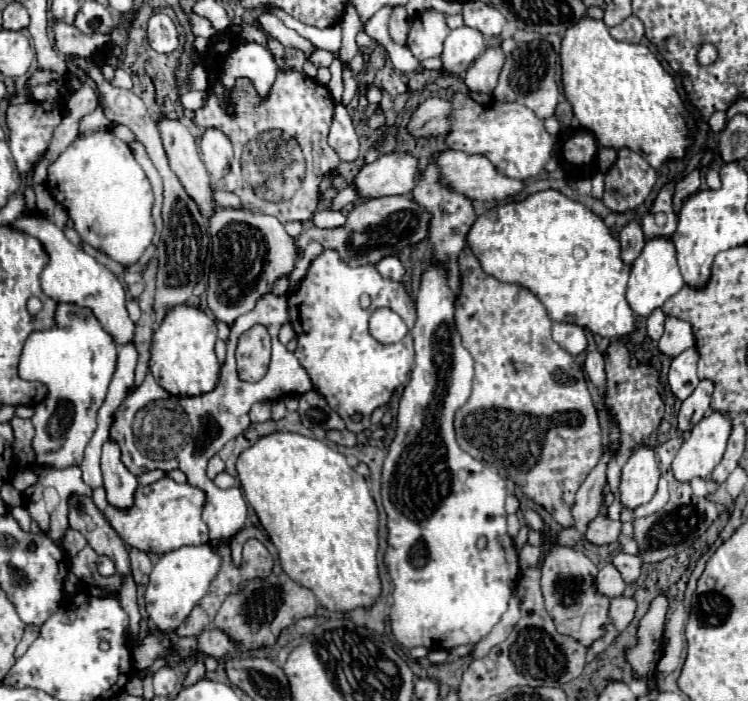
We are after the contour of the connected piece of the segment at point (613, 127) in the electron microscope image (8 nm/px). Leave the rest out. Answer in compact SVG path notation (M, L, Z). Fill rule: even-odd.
M583 17L571 29L567 29L561 43L561 69L563 69L563 87L565 97L573 107L575 117L581 127L595 135L601 147L611 149L635 149L643 153L647 163L653 169L659 169L669 159L683 159L689 147L693 145L691 133L695 131L695 121L689 119L689 113L679 97L675 79L663 69L659 59L641 43L617 41L609 35L609 27L603 21Z

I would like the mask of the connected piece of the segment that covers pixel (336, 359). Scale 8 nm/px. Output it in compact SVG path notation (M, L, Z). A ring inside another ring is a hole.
M325 249L315 261L311 261L303 281L291 289L287 305L289 321L297 333L295 357L309 373L313 389L339 413L349 431L361 433L369 429L371 413L389 403L395 389L407 383L413 369L415 353L411 335L399 343L385 345L373 339L367 327L371 313L379 307L395 311L409 329L415 325L415 303L405 291L405 285L401 281L385 279L375 265L351 267L339 257L339 253L335 253L335 249ZM361 293L371 297L367 309L361 309L359 305ZM357 411L363 415L361 423L351 421L351 415Z

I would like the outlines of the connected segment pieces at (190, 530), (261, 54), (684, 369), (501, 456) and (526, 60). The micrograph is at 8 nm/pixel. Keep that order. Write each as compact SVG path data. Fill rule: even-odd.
M163 477L151 485L139 485L139 489L135 489L135 505L131 509L115 509L113 505L109 505L103 487L93 491L93 501L105 513L119 537L139 551L163 555L185 545L209 543L209 529L201 519L205 495L201 489L187 483L179 485L173 479Z
M245 43L243 47L231 51L229 57L225 59L221 81L225 87L233 87L235 79L247 77L253 81L255 89L261 95L267 95L275 81L275 73L277 73L277 65L271 53L257 43Z
M695 347L683 351L681 355L677 355L671 363L669 369L669 387L673 391L673 395L677 399L687 399L695 387L699 385L699 377L697 377L697 361L699 361L699 353Z
M465 247L459 255L459 271L461 291L455 301L455 325L463 339L463 347L475 361L475 379L469 401L455 415L457 443L471 457L485 461L499 471L505 469L507 477L515 477L515 483L524 495L547 509L561 527L571 527L575 525L575 519L571 517L575 493L603 453L601 427L587 391L583 369L575 363L571 353L553 341L551 319L543 303L529 289L517 283L501 283L487 275L471 247Z
M535 39L531 43L521 43L515 51L505 55L505 65L499 75L499 83L493 91L497 101L511 101L511 103L521 103L535 111L539 119L547 119L555 113L557 101L559 101L559 87L555 81L555 71L557 71L559 55L553 49L553 45L545 39Z

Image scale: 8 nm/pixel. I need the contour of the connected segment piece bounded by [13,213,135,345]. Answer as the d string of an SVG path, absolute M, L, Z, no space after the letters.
M25 213L13 223L15 229L35 237L41 241L43 249L49 255L49 265L41 273L41 289L45 295L49 295L53 301L65 301L79 307L89 307L95 317L101 321L105 331L113 335L113 339L119 345L125 345L133 339L133 321L127 315L125 309L125 291L123 285L117 281L117 277L101 265L95 257L87 255L81 247L75 247L59 227L55 227L45 215L41 213Z

